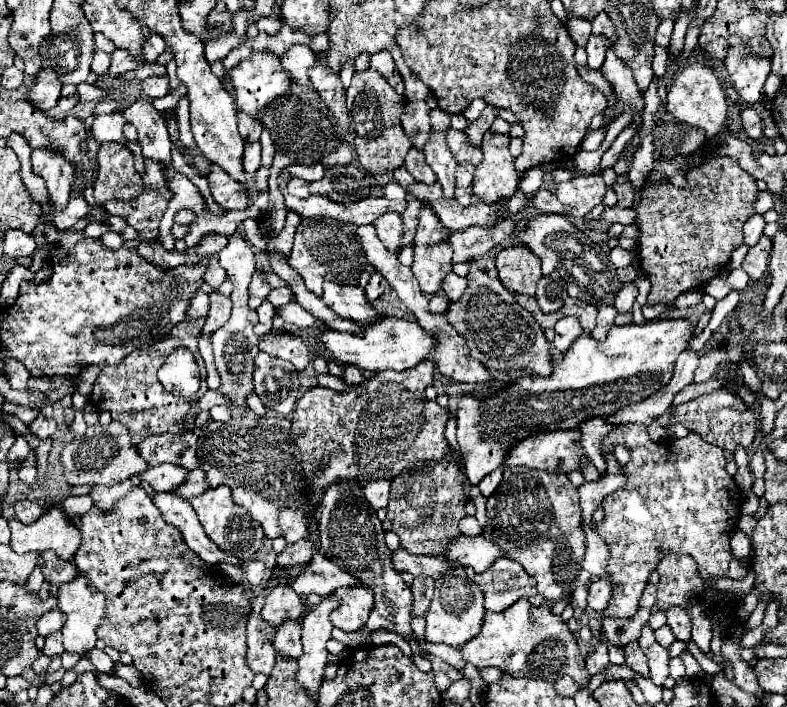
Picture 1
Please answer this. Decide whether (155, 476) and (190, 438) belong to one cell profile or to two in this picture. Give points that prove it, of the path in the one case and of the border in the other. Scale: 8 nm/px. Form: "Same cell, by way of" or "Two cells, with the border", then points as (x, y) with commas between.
Two cells, with the border (148, 466), (157, 466), (163, 463), (173, 463), (173, 465), (178, 465), (188, 470)

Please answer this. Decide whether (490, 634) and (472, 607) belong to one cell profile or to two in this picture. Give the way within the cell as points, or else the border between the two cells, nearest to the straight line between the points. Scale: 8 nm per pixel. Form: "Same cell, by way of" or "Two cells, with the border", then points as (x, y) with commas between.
Two cells, with the border (458, 646), (468, 643), (473, 637), (479, 635), (487, 612)

